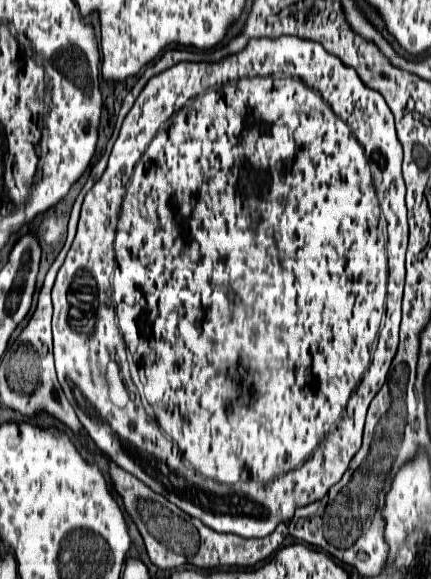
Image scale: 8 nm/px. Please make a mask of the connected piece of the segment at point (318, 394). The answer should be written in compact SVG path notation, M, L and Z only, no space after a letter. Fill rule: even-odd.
M295 36L253 38L245 50L233 56L225 56L219 62L179 62L173 68L153 76L123 120L105 174L85 196L77 236L57 274L51 292L57 376L67 400L79 416L79 422L89 432L97 448L103 450L117 466L145 482L149 488L165 496L189 516L199 518L215 532L229 532L241 538L263 538L271 534L279 522L287 522L293 516L295 508L321 500L327 490L341 480L351 458L361 446L361 434L369 402L373 400L377 390L381 390L399 342L397 332L401 322L401 298L405 284L405 256L409 235L402 160L402 145L399 144L393 114L385 98L379 92L361 84L357 72L343 66L339 58L327 54L319 42L301 40ZM195 96L199 98L193 102L193 106L183 108L183 104L187 104L187 100ZM375 152L391 152L391 160L387 156L381 162L381 156L375 156Z

